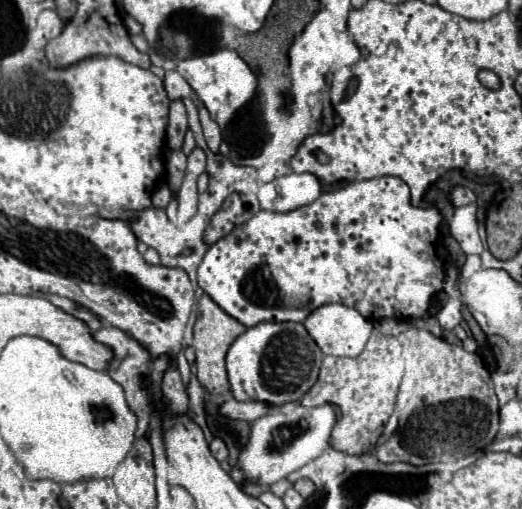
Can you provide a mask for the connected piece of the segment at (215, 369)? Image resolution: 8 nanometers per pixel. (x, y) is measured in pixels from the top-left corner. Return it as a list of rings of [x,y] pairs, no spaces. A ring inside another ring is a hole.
[[[202,296],[198,304],[198,320],[194,326],[194,350],[196,350],[196,366],[198,366],[198,380],[210,394],[226,394],[230,390],[228,374],[226,374],[226,352],[230,344],[246,330],[244,324],[240,324],[236,318],[228,316],[210,296]]]

